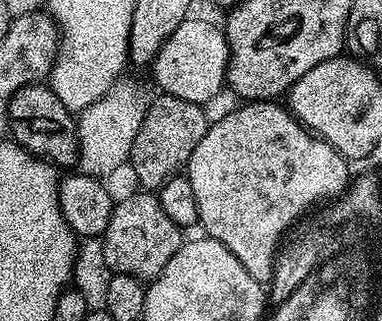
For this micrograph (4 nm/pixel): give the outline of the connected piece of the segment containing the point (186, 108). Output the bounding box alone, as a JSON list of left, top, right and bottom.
[129,92,209,190]

